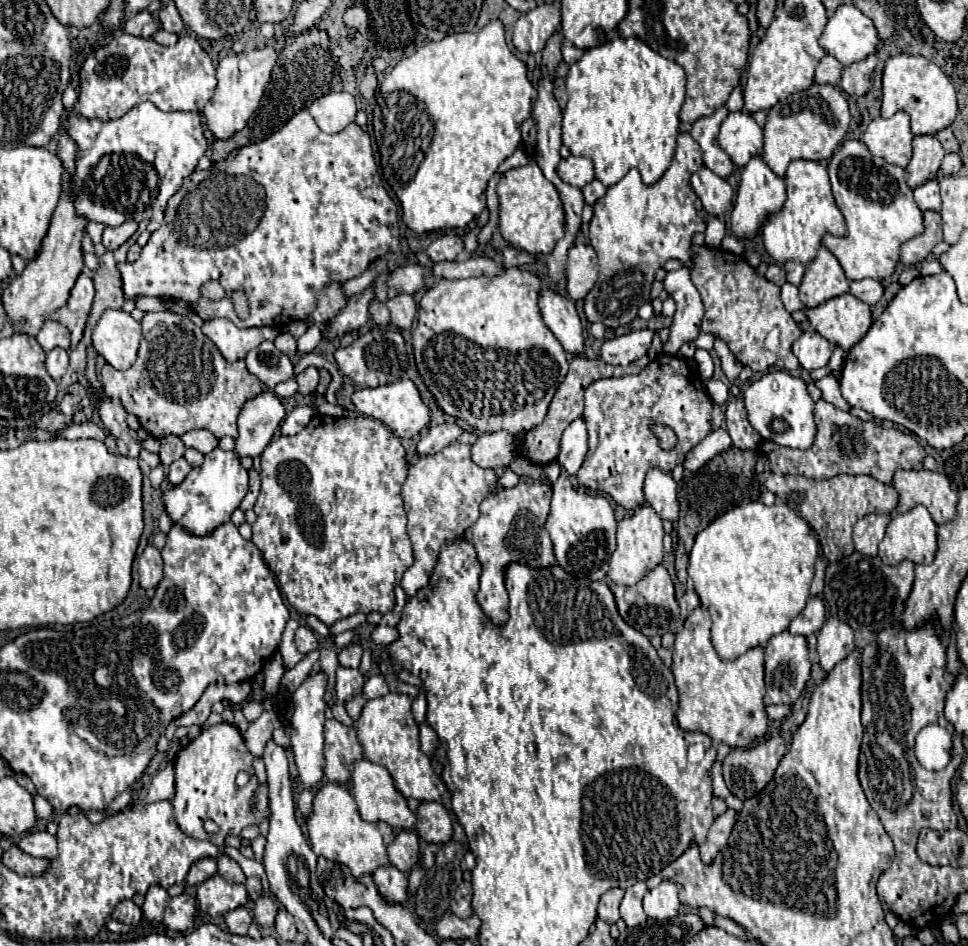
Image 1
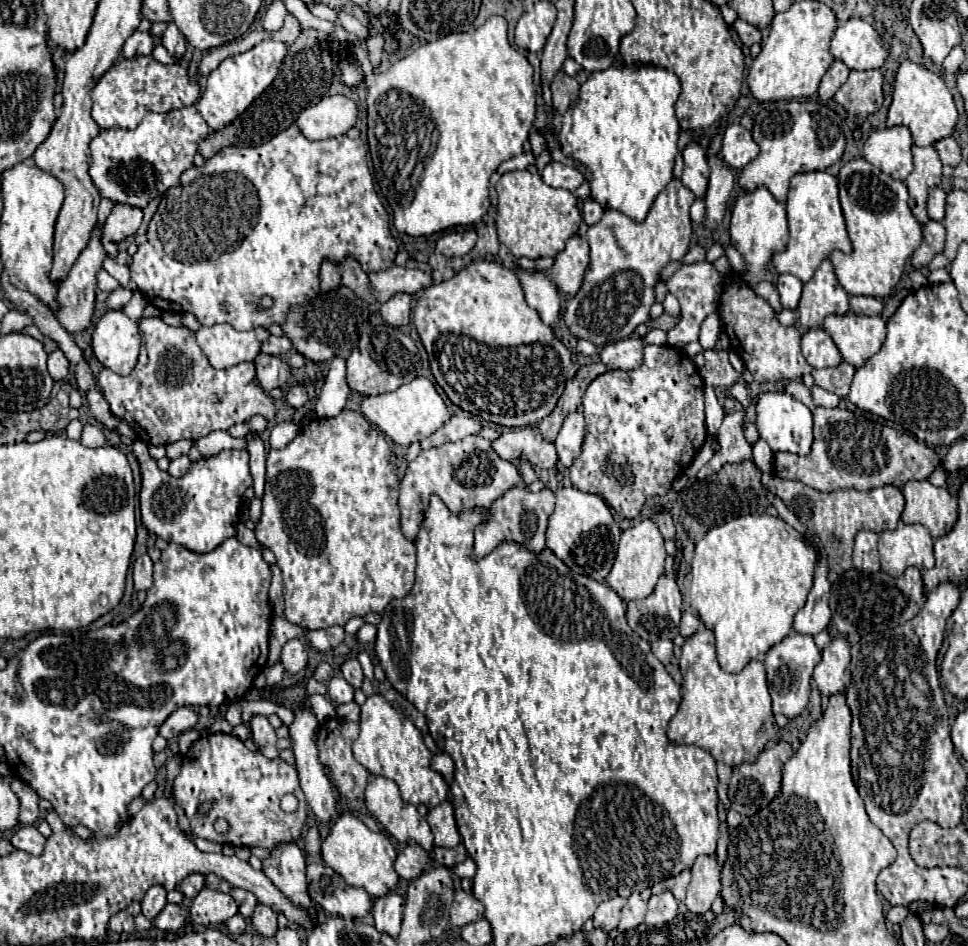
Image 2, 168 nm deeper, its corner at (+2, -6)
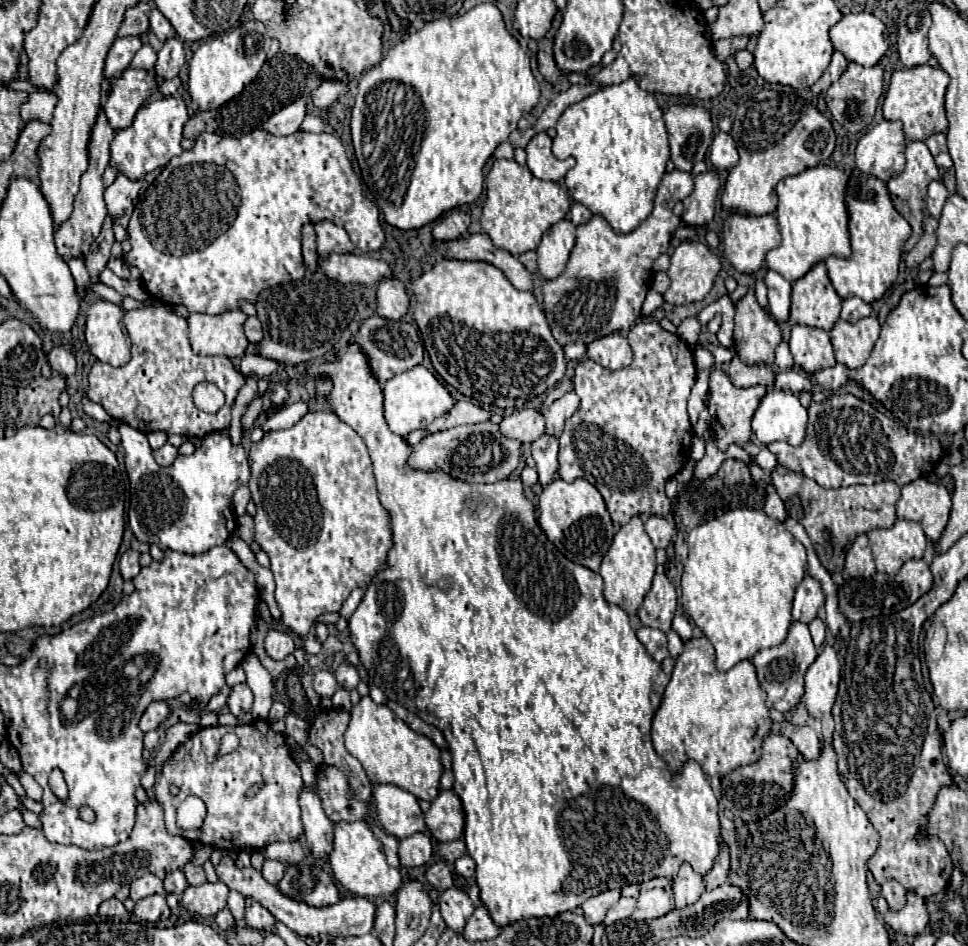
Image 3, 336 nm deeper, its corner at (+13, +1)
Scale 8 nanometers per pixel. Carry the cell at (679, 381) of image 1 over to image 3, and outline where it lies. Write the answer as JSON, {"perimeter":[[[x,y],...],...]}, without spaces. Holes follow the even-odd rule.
{"perimeter":[[[658,320],[636,322],[628,332],[628,344],[632,346],[634,360],[622,370],[606,370],[588,358],[578,362],[574,390],[580,396],[580,406],[564,424],[558,458],[560,478],[566,482],[584,478],[594,484],[604,496],[616,526],[622,526],[640,514],[668,516],[672,512],[672,500],[664,494],[664,484],[686,466],[694,436],[686,412],[686,402],[696,382],[692,348],[678,334],[666,332]]]}

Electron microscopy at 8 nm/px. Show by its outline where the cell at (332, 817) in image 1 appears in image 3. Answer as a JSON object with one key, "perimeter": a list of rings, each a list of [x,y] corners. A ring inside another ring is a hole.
{"perimeter":[[[338,822],[334,826],[334,850],[330,854],[330,864],[336,880],[356,896],[380,898],[394,894],[402,886],[400,870],[388,866],[382,842],[374,836],[370,824],[366,822]]]}

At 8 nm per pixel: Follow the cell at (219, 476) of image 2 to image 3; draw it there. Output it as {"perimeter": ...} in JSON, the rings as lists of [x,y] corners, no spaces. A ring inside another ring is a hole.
{"perimeter":[[[122,424],[120,434],[122,434],[122,446],[124,446],[124,464],[130,476],[130,494],[132,494],[130,510],[128,510],[128,524],[134,536],[140,542],[156,544],[162,550],[170,548],[170,550],[178,550],[184,554],[202,554],[218,544],[224,544],[228,536],[236,530],[232,494],[240,484],[246,484],[250,480],[250,466],[248,466],[248,456],[244,448],[234,446],[228,440],[228,436],[214,432],[202,440],[202,444],[192,456],[178,456],[172,466],[162,468],[152,458],[150,444],[144,432],[138,432],[136,428]]]}

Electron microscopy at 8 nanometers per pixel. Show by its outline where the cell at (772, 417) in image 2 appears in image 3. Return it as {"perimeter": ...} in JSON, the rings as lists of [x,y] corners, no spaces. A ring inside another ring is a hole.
{"perimeter":[[[776,388],[768,390],[752,418],[752,430],[766,446],[776,440],[800,446],[806,436],[806,424],[808,412],[800,404],[798,396]]]}

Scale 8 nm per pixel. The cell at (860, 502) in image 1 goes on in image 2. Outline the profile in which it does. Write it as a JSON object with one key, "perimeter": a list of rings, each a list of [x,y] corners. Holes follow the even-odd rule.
{"perimeter":[[[769,477],[767,487],[771,493],[775,493],[791,513],[799,517],[799,521],[815,531],[825,547],[829,571],[841,575],[853,567],[851,563],[851,551],[853,551],[853,537],[859,529],[871,529],[871,531],[887,531],[895,529],[903,511],[903,495],[897,487],[879,487],[871,491],[857,491],[857,489],[841,489],[833,493],[821,493],[817,489],[811,489],[803,485],[801,481],[787,481],[779,477]]]}

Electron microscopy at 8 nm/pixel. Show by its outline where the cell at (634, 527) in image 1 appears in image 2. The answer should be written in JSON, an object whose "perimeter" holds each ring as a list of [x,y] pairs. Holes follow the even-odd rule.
{"perimeter":[[[641,519],[635,525],[631,525],[629,529],[623,529],[621,541],[617,547],[615,563],[607,575],[607,583],[609,583],[609,587],[615,589],[615,593],[623,601],[643,599],[653,591],[659,575],[663,573],[665,557],[667,557],[667,553],[665,553],[663,539],[661,539],[661,533],[659,533],[655,521],[653,519]]]}

